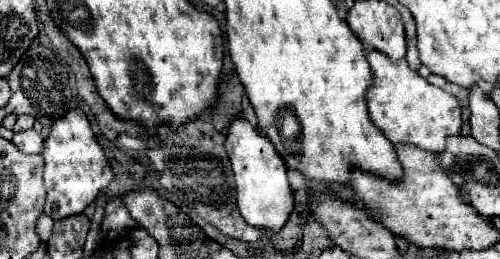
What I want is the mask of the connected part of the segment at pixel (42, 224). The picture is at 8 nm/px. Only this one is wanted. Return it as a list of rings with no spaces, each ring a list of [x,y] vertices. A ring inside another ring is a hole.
[[[43,213],[43,215],[37,219],[37,235],[39,235],[41,243],[47,243],[49,235],[51,235],[51,229],[53,229],[53,219]]]

